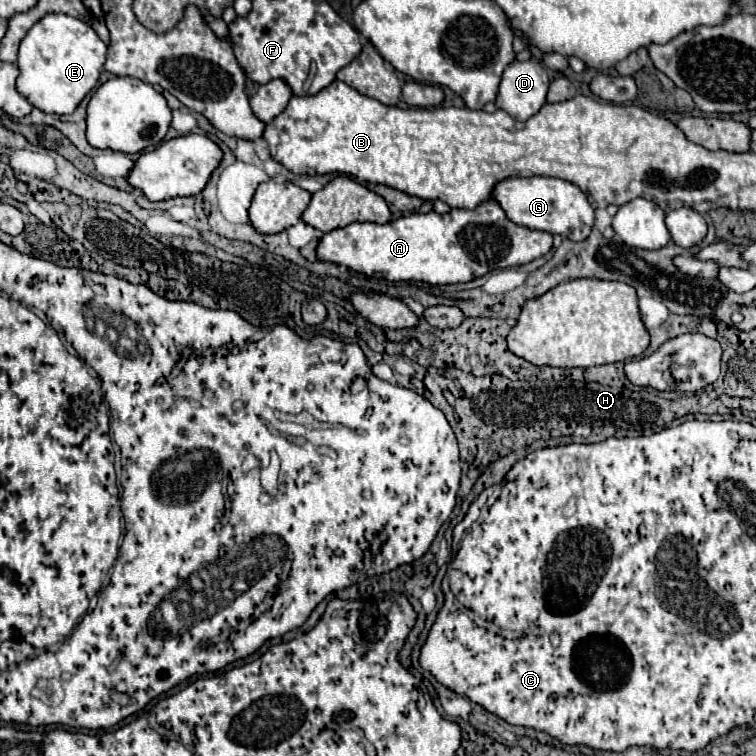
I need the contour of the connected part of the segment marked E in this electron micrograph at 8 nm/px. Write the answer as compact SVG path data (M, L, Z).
M50 13L50 15L44 15L38 23L34 23L30 31L26 33L26 37L20 41L20 51L18 51L18 61L16 61L20 75L16 79L16 89L22 97L28 99L32 107L44 113L68 115L96 85L104 61L106 61L106 45L88 23L64 13Z

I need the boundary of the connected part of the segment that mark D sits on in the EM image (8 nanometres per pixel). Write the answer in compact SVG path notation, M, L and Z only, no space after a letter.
M512 61L502 73L494 103L516 121L530 119L546 103L548 83L550 79L540 61Z

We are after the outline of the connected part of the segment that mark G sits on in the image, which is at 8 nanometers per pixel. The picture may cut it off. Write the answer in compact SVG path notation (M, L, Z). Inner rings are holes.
M508 177L494 185L492 199L502 207L506 217L528 229L540 229L552 235L562 235L572 241L582 241L590 235L594 225L594 209L588 197L572 183L556 177Z

